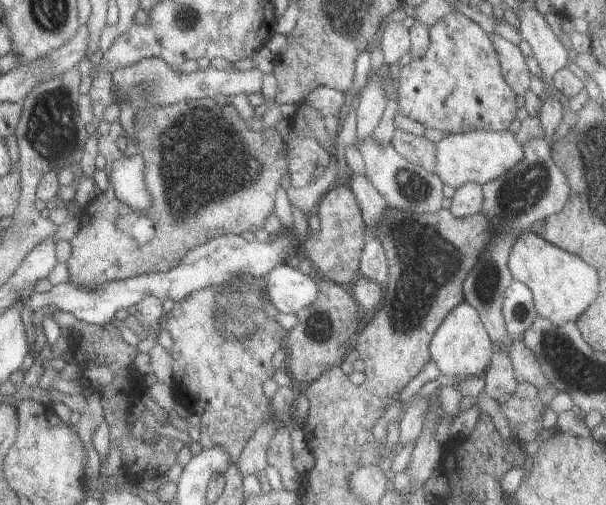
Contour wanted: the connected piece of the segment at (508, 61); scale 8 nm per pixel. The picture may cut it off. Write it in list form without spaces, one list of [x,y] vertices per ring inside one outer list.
[[[500,31],[489,32],[487,37],[496,53],[502,78],[516,96],[522,96],[529,89],[530,73],[519,48],[503,38]]]

